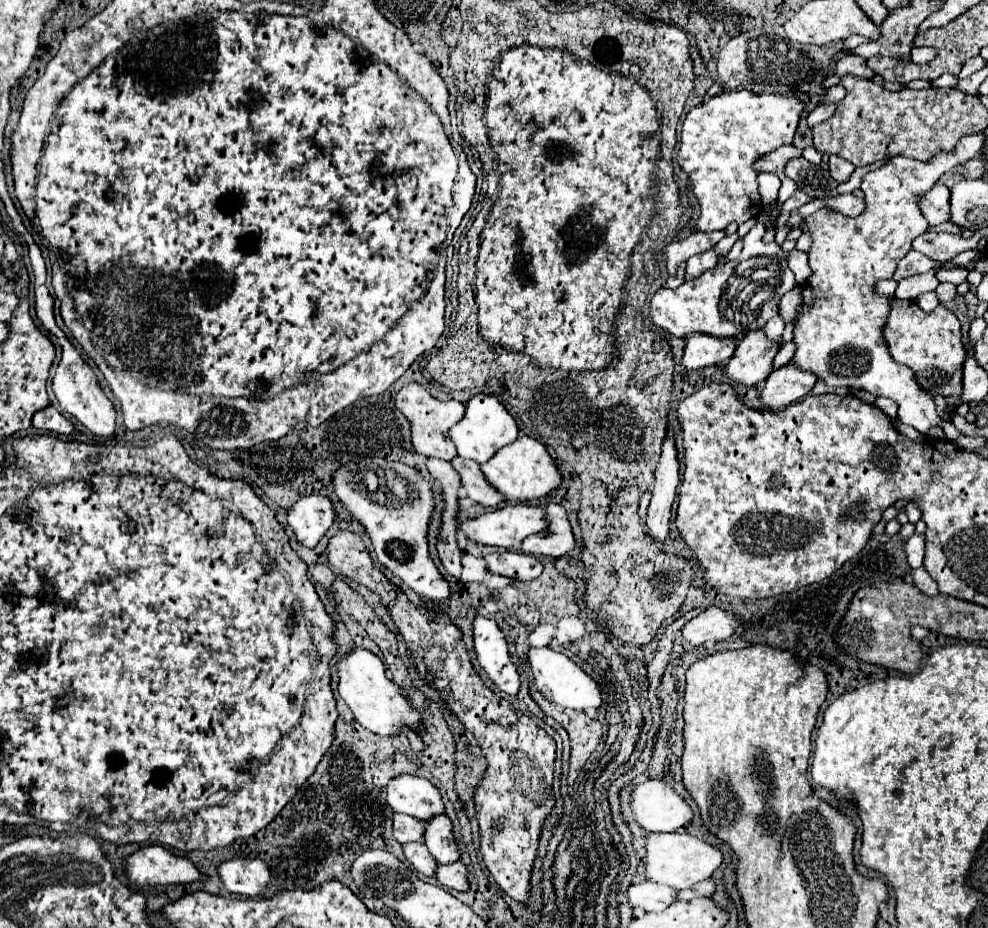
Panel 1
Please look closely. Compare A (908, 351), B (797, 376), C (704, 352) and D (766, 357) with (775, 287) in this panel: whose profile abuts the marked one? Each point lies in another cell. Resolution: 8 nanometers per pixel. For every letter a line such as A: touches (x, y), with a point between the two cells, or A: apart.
A: apart
B: apart
C: touches (713, 335)
D: touches (751, 330)

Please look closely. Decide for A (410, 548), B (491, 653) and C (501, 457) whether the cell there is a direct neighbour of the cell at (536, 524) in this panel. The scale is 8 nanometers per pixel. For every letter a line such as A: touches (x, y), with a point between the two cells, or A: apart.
A: apart
B: apart
C: touches (522, 501)

